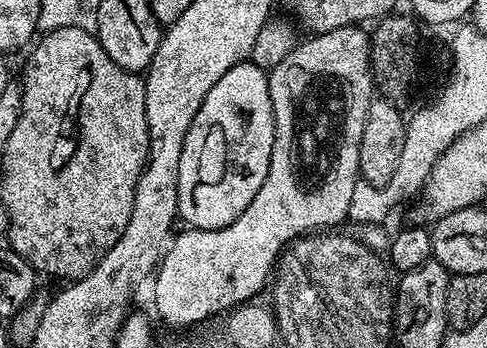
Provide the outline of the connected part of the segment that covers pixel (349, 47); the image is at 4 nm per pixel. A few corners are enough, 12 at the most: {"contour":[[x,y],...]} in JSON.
{"contour":[[355,24],[268,70],[252,204],[183,229],[152,278],[170,326],[249,303],[287,244],[349,219],[376,98]]}

